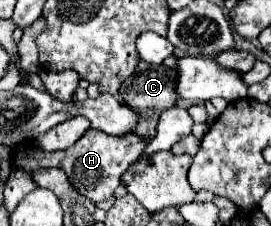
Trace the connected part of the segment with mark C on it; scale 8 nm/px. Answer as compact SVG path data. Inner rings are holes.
M140 61L138 71L122 83L122 95L126 99L126 105L140 113L140 123L136 125L134 133L152 141L160 113L168 107L174 107L176 101L180 99L176 95L176 69L166 67L166 65L150 65L150 63Z

